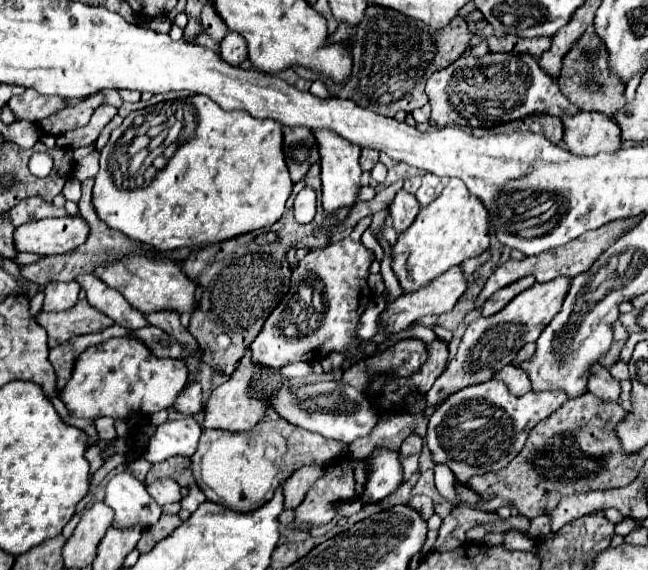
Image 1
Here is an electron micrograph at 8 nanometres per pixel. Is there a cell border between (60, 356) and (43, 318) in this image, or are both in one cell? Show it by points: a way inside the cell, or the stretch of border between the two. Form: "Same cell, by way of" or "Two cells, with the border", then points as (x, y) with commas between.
Two cells, with the border (49, 349), (62, 345), (64, 342), (70, 341), (70, 338), (86, 334), (98, 333), (115, 325)

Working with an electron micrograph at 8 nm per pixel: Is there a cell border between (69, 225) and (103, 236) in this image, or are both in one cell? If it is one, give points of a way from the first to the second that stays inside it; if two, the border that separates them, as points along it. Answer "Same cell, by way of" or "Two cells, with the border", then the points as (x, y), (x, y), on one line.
Two cells, with the border (44, 256), (66, 254), (66, 252), (78, 249), (78, 246), (86, 242), (89, 238), (90, 227), (86, 220), (79, 215)

